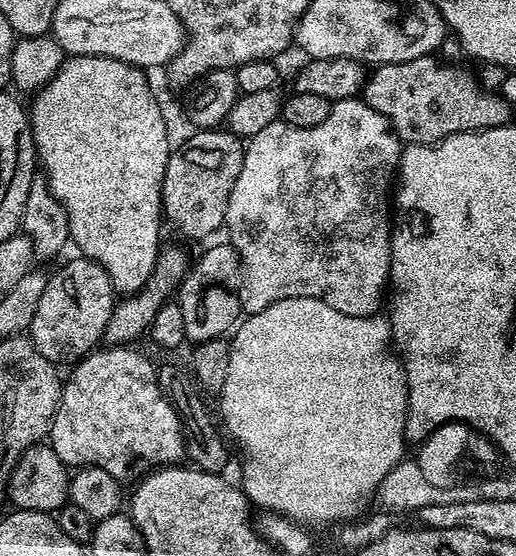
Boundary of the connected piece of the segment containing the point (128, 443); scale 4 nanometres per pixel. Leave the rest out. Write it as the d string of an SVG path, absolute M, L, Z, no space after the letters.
M106 346L101 350L91 352L88 356L82 357L81 360L73 365L72 371L74 373L71 374L70 381L65 381L62 384L62 396L58 400L58 409L54 415L54 421L50 427L48 437L50 447L54 449L54 452L66 465L73 466L75 469L99 468L100 470L108 470L108 474L115 476L119 482L127 482L126 480L130 479L133 481L135 478L147 475L151 470L181 465L188 452L188 443L186 444L185 440L187 437L184 435L182 420L178 416L178 411L166 401L166 395L162 392L162 387L158 385L158 374L155 365L150 365L148 357L141 356L140 353L133 352L132 349L133 347L130 346Z

